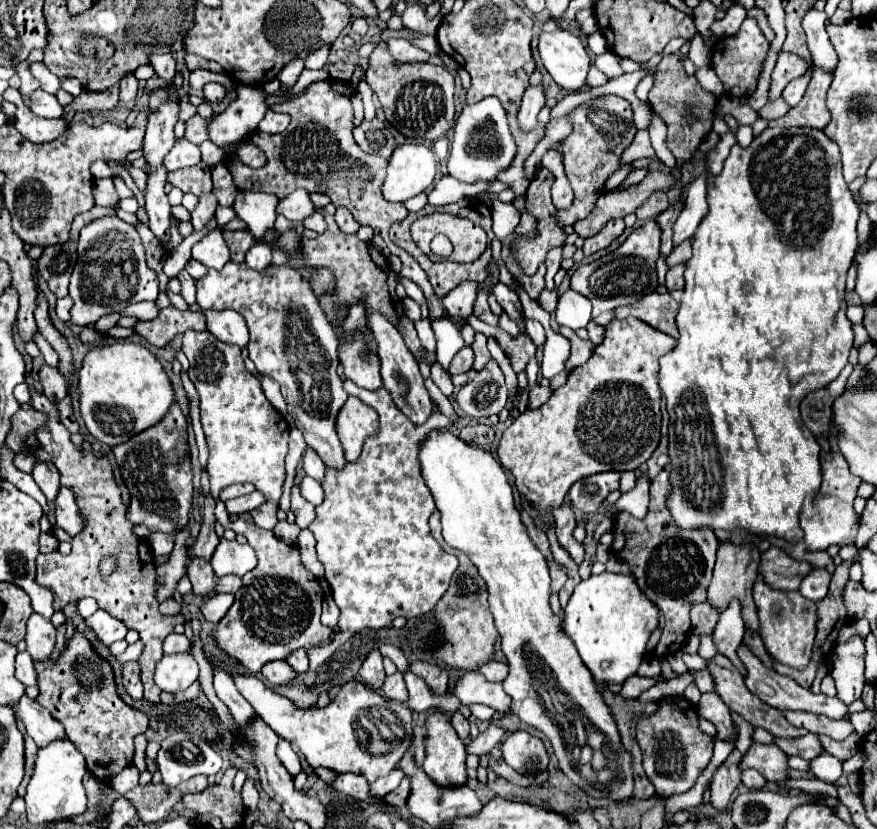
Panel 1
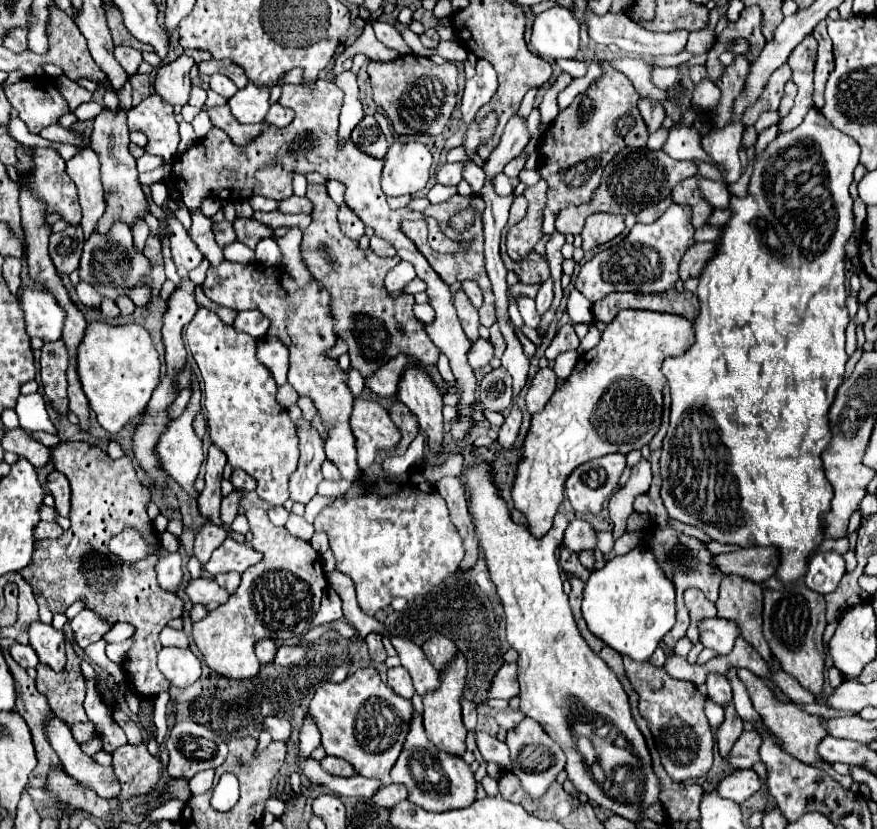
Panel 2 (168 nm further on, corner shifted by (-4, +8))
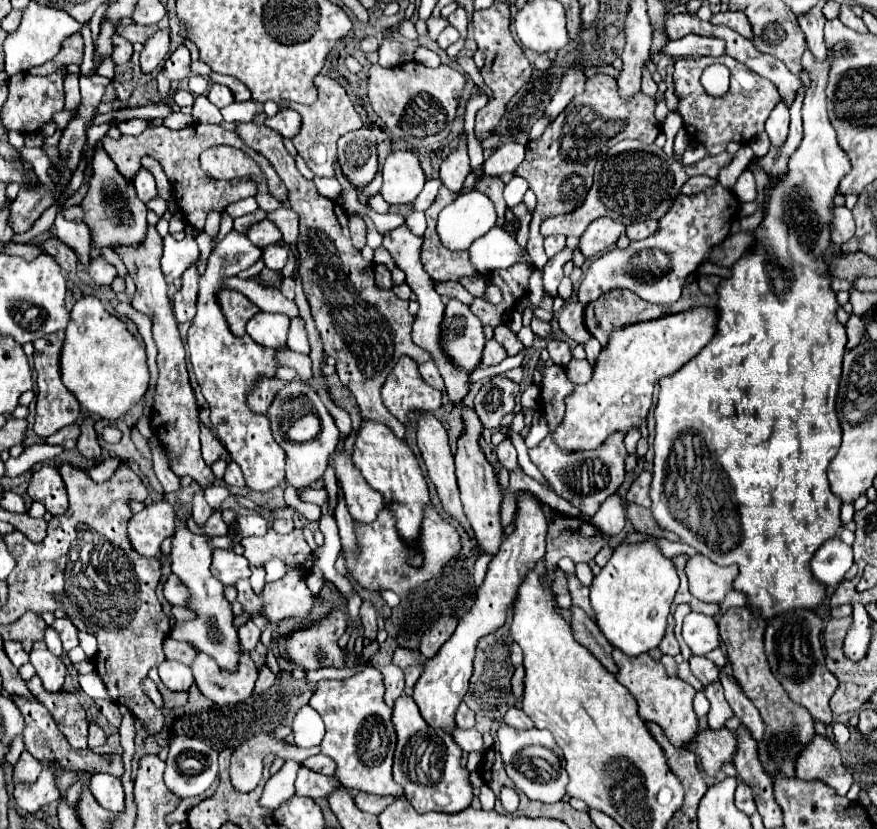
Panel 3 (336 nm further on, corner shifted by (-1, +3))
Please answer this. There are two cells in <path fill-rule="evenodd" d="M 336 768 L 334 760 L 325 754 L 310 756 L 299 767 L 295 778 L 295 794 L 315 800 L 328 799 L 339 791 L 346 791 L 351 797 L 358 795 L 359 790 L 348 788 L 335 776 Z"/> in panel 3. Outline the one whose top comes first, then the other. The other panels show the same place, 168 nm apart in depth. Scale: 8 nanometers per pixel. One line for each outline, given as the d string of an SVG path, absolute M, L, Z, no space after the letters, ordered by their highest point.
M317 754L317 756L310 756L303 762L303 766L307 766L309 770L325 774L326 776L334 776L336 772L336 764L332 758L326 757L325 754Z
M307 766L299 767L295 778L295 794L307 796L315 800L329 798L330 795L346 791L351 797L358 795L359 790L348 788L337 776L326 776L314 770L309 770Z

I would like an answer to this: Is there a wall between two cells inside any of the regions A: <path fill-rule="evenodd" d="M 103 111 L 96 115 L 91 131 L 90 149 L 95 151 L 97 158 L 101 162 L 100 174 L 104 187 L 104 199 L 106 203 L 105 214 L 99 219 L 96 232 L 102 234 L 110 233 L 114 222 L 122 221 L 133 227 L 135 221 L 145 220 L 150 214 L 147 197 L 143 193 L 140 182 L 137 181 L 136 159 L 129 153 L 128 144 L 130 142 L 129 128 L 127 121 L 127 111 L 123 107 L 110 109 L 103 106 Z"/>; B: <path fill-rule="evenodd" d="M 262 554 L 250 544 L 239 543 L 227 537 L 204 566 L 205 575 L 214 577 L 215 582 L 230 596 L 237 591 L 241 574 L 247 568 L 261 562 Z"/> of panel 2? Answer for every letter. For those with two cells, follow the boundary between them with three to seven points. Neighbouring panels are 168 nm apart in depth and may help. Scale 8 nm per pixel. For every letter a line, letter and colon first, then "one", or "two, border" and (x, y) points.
A: one
B: two, border (240, 574), (230, 571), (220, 572), (213, 576)

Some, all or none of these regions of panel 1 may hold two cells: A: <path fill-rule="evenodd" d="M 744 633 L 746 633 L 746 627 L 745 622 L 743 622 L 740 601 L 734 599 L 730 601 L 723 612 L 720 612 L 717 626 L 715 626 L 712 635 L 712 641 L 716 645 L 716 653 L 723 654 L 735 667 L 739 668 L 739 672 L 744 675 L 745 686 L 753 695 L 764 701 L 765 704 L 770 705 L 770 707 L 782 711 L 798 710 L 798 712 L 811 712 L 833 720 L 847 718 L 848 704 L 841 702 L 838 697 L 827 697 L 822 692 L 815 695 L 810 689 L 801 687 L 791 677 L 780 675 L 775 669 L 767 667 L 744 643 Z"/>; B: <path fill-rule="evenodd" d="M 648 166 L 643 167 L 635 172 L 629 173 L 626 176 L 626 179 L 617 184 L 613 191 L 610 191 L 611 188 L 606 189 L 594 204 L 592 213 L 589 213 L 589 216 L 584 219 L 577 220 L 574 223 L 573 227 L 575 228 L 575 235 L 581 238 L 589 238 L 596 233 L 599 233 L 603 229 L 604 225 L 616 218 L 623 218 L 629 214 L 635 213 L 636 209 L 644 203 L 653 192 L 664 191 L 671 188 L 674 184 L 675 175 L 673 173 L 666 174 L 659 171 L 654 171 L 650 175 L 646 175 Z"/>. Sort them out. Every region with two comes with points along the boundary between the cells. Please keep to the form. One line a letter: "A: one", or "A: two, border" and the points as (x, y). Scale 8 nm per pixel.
A: two, border (743, 642), (736, 648), (736, 655), (742, 664), (745, 675)
B: two, border (646, 176), (639, 182), (627, 187), (616, 186)

